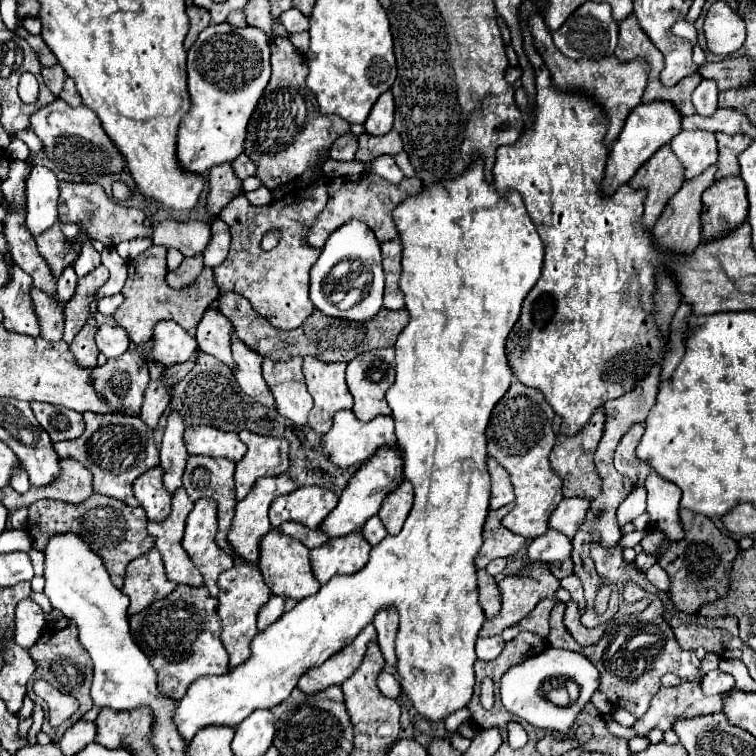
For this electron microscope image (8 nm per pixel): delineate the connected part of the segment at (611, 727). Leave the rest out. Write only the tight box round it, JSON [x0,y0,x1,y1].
[604,714,636,741]

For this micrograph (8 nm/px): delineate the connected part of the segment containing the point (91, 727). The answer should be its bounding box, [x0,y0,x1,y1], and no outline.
[58,721,96,755]

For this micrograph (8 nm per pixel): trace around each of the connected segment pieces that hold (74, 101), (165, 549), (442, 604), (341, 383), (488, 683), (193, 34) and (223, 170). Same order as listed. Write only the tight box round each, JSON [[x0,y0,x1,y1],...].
[[60,77,82,107],[148,487,202,587],[172,159,544,741],[304,357,352,433],[482,679,494,709],[184,5,210,49],[208,163,242,215]]

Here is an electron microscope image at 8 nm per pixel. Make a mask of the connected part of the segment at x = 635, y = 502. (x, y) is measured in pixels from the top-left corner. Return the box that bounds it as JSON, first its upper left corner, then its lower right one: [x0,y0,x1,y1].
[616,488,647,529]

